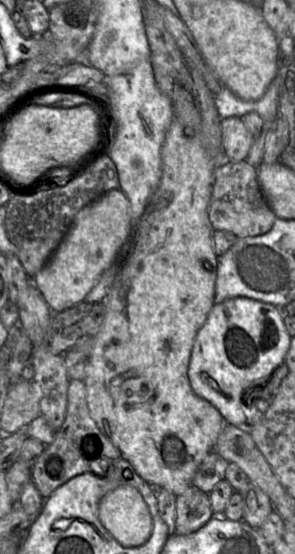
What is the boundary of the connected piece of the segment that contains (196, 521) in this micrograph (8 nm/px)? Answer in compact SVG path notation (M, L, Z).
M191 486L177 497L175 533L192 534L201 529L213 516L210 494Z

